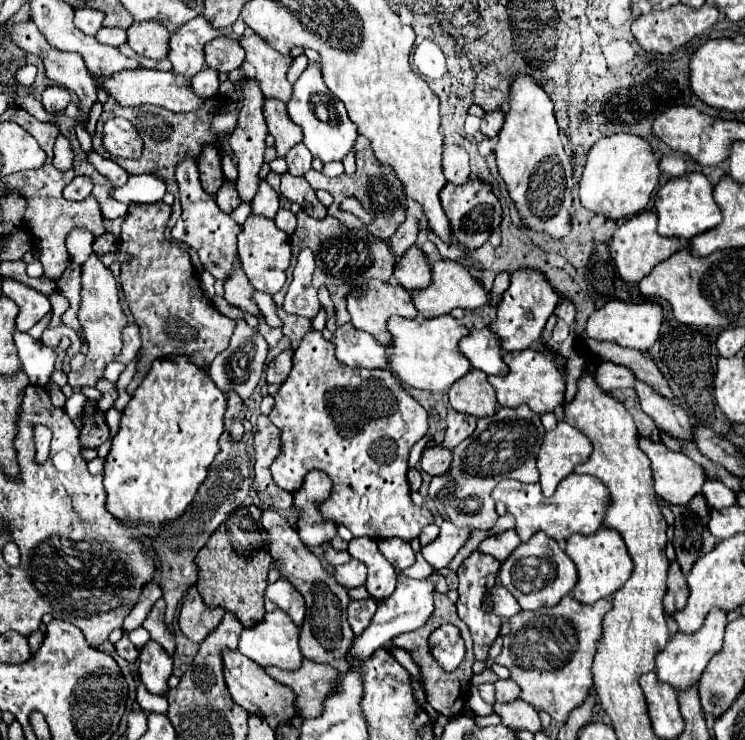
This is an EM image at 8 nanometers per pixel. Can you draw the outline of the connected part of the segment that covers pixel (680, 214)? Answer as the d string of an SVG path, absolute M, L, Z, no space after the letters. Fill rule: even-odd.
M686 173L682 177L670 179L664 187L660 187L656 193L656 211L658 233L666 237L692 239L722 223L722 211L712 197L712 183L702 173Z

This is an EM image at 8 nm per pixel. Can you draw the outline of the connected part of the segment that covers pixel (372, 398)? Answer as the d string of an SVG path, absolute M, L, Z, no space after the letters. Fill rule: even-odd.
M310 331L298 351L294 353L292 371L280 385L276 405L270 413L270 421L280 429L280 455L270 465L274 483L286 491L298 491L304 485L304 477L312 471L324 471L332 479L332 491L328 499L320 503L320 515L352 531L354 537L366 535L370 539L400 537L412 541L422 527L434 523L432 513L426 507L416 507L410 499L408 487L408 453L410 447L420 441L428 431L428 413L412 399L406 389L394 379L388 369L354 369L340 363L334 355L334 345L318 331Z

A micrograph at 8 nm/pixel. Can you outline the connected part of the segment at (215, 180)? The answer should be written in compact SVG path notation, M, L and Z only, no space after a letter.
M206 145L200 153L198 159L198 169L200 169L200 181L202 187L208 195L216 195L218 189L224 183L224 173L222 173L222 163L220 163L220 153L214 145Z

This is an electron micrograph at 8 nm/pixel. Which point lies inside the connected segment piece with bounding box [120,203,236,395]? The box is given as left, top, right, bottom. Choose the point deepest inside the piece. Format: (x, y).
(175, 317)

